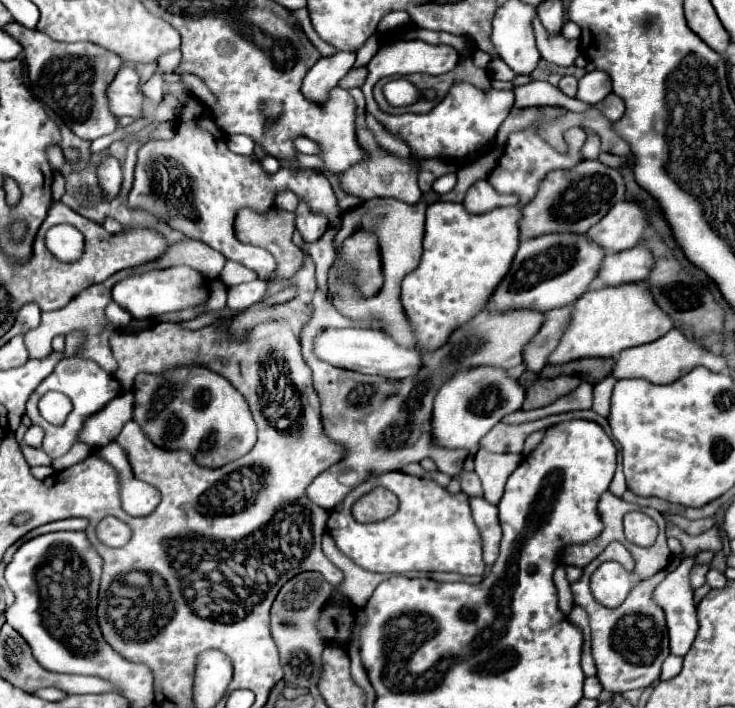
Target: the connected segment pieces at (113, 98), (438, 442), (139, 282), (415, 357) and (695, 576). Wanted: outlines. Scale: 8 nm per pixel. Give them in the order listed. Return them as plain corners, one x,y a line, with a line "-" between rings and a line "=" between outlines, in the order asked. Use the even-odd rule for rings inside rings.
122,65
114,75
114,81
108,85
108,107
116,117
130,115
136,119
142,113
144,95
138,89
138,79
140,77
132,65
=
460,369
448,379
438,395
432,409
432,445
444,449
468,449
474,453
478,441
508,413
522,407
524,389
516,379
508,379
502,369
=
168,267
168,269
152,269
140,275
128,275
126,279
118,281
112,289
112,301
122,305
134,319
144,317
158,317
164,313
184,311
188,307
204,305
208,301
210,289
208,281
194,271
192,267
=
324,327
322,331
316,333
316,337
312,341
312,349
320,361
326,361
334,367
368,373
368,375
382,375
388,379
404,379
408,375
414,375
422,367
422,359
418,353
396,345
390,337
386,337
384,333
374,331
374,329
=
700,565
700,567
694,567
692,569
692,573
690,573
690,587
692,589
698,589
698,587
702,587
704,583
706,583
706,571
708,571
710,567
708,565

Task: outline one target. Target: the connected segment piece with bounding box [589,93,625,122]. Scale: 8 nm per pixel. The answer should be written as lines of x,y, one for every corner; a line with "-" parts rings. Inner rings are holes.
614,93
609,94
603,101
594,106
589,105
589,108
591,107
600,110
612,122
618,121
625,111
624,102

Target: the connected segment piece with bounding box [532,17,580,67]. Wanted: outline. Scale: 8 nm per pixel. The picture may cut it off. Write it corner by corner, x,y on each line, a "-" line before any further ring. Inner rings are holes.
534,17
532,21
534,27
534,37
536,39
537,48
540,55
560,67
570,67
574,65
576,57
580,55
578,49
578,39
567,40
562,37
561,33
556,35
548,35
540,23
538,17

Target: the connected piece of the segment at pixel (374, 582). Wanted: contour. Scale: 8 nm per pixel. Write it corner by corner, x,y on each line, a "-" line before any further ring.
328,533
322,537
322,550
324,555
344,573
344,579
342,579
338,589
346,597
352,597
352,603
356,607
364,607
366,601
370,599
370,593
378,587
378,583
388,579
386,575
370,573
370,571
358,567
356,563
352,563
346,555
342,555
338,551
338,547
336,547
334,540

